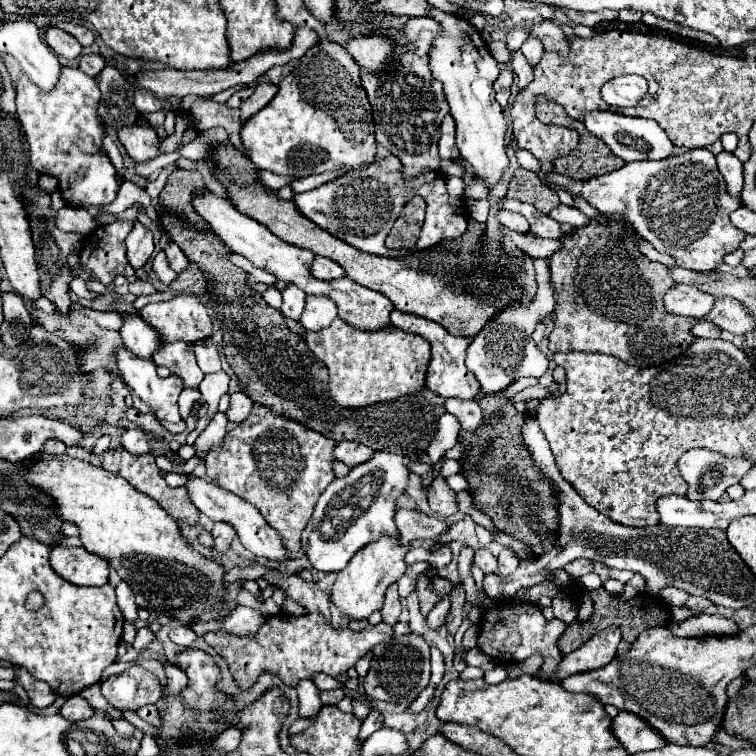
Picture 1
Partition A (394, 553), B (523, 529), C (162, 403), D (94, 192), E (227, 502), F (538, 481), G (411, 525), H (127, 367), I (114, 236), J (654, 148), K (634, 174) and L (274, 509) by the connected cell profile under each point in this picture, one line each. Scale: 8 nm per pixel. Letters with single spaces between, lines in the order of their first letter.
A
B F
C H
D
E
G
I
J
K
L

